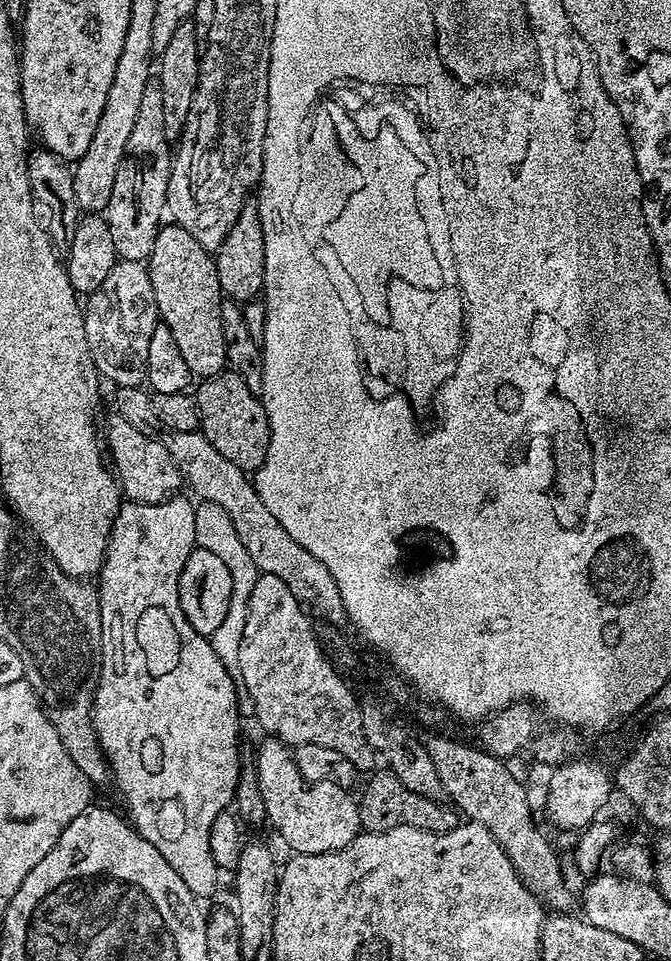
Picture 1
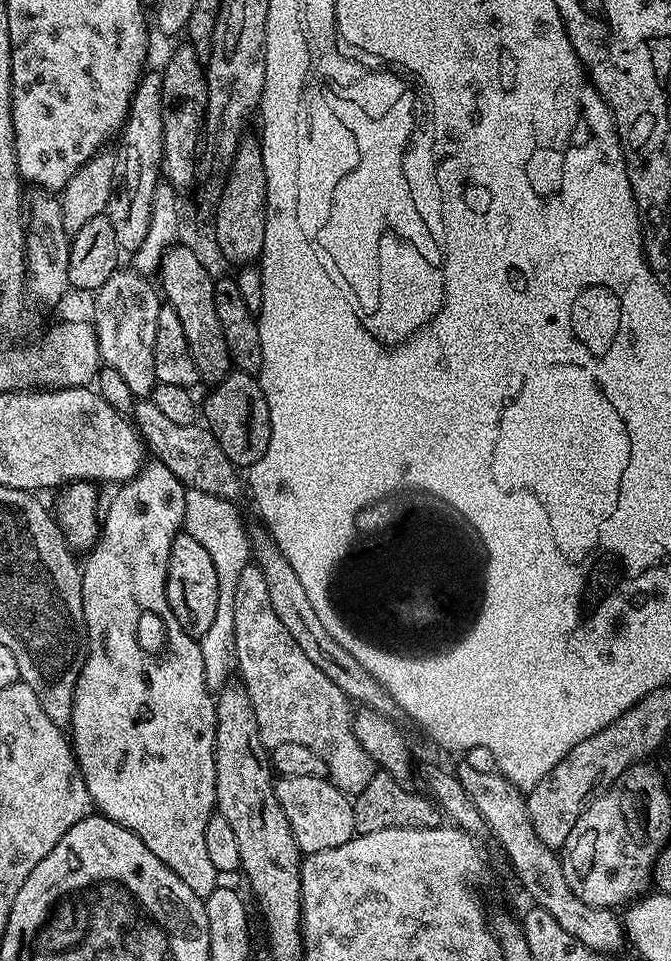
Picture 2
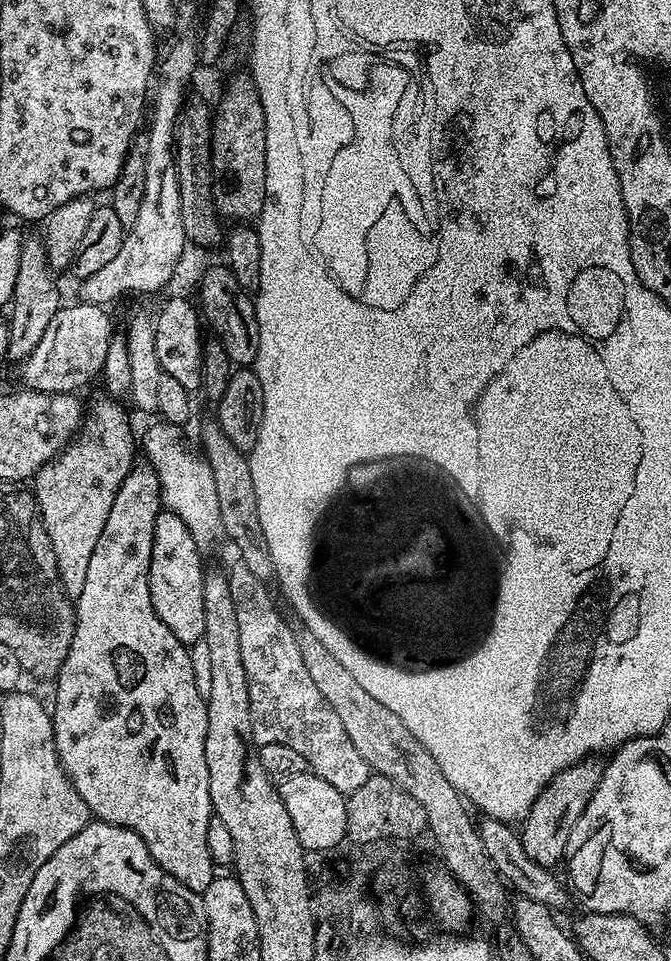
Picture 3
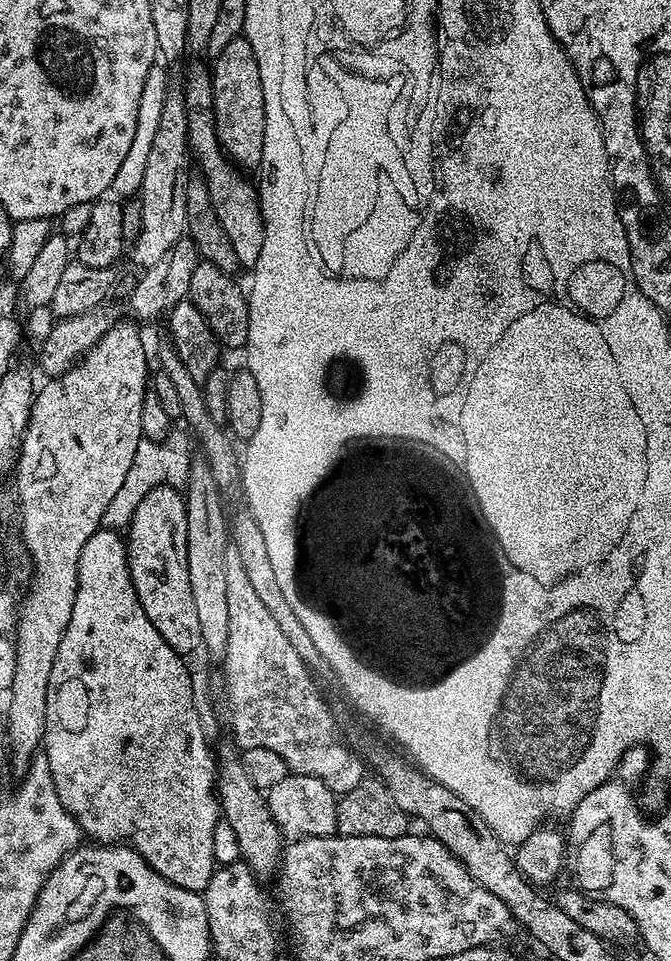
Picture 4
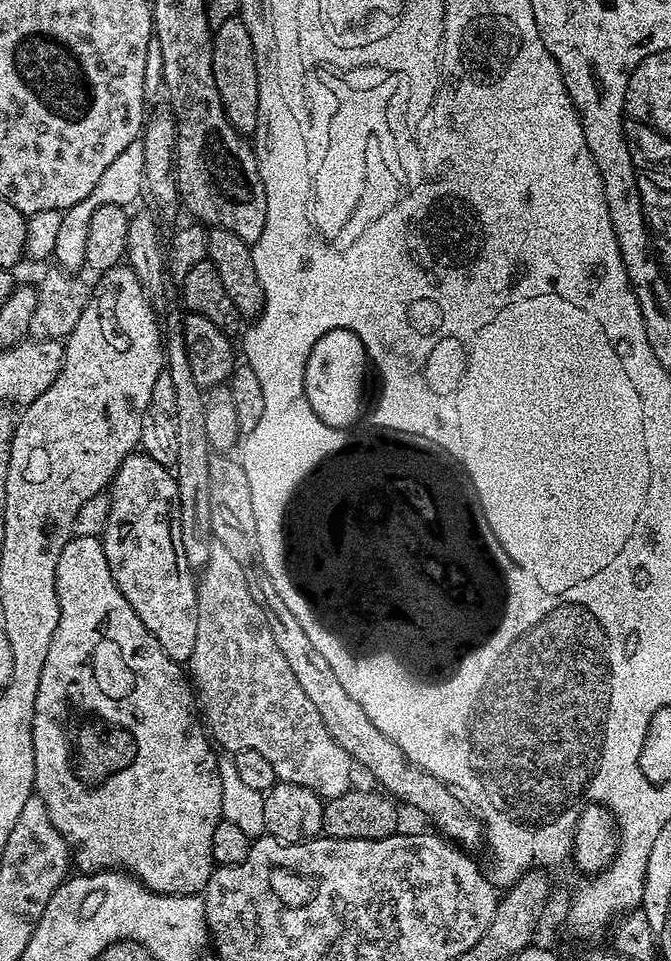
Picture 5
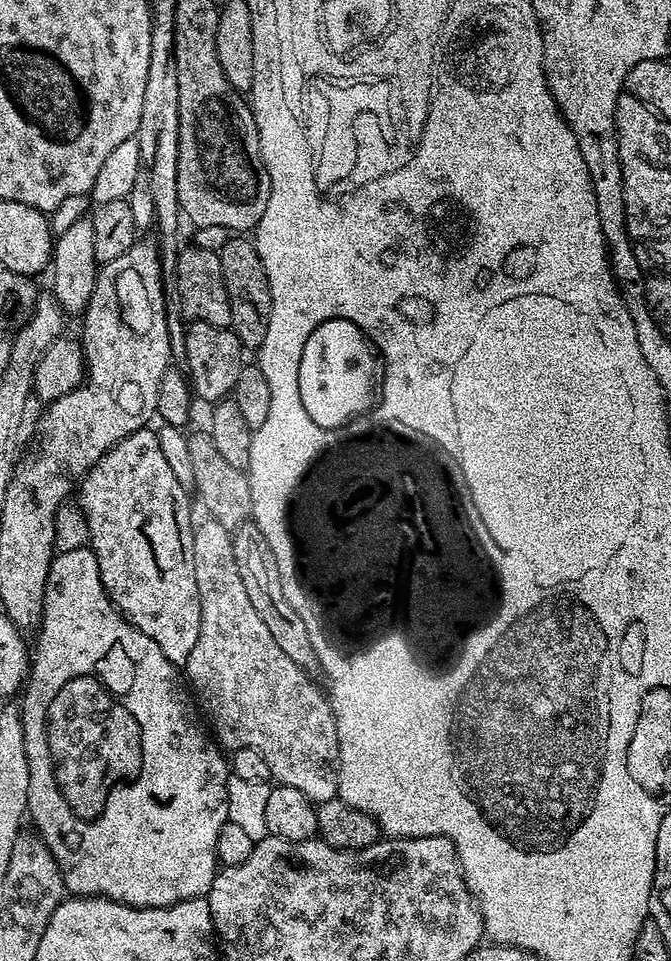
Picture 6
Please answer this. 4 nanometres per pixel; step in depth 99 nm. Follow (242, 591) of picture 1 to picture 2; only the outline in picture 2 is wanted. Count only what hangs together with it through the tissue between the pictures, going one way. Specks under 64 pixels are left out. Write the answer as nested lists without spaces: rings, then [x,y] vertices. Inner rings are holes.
[[[195,490],[185,491],[184,497],[186,514],[183,531],[194,537],[202,546],[202,550],[206,550],[206,554],[210,554],[214,561],[214,570],[218,570],[218,611],[214,614],[214,622],[210,622],[210,630],[206,630],[206,634],[198,638],[208,690],[217,694],[229,686],[233,679],[231,676],[234,676],[234,594],[238,591],[238,578],[241,577],[242,570],[249,568],[252,560],[250,532],[247,527],[244,529],[244,520],[233,501]]]

